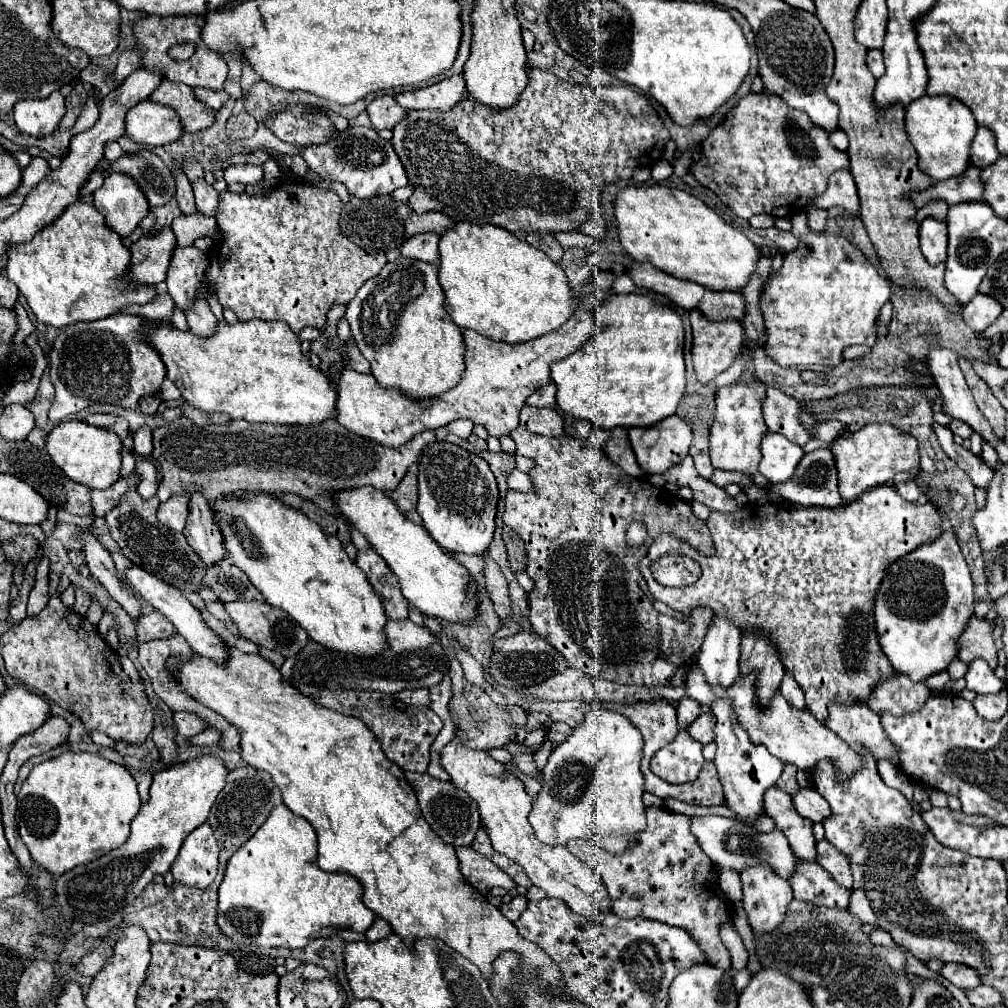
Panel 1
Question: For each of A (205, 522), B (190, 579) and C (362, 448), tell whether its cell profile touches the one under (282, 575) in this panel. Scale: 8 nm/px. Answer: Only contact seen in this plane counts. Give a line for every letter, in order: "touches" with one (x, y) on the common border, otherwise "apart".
A: touches (220, 529)
B: apart
C: touches (243, 493)

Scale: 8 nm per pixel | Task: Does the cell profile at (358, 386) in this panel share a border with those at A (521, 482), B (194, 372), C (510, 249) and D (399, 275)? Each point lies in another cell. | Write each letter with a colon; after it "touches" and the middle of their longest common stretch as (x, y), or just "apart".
A: apart
B: touches (336, 404)
C: touches (528, 340)
D: touches (436, 394)

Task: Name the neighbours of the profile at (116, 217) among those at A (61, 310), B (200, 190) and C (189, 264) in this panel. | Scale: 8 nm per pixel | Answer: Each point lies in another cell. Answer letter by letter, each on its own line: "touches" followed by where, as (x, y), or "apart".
A: touches (106, 222)
B: apart
C: apart

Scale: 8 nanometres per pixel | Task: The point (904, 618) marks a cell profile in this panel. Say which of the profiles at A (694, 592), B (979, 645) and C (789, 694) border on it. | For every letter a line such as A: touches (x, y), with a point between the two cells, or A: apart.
A: touches (880, 586)
B: touches (961, 634)
C: apart

